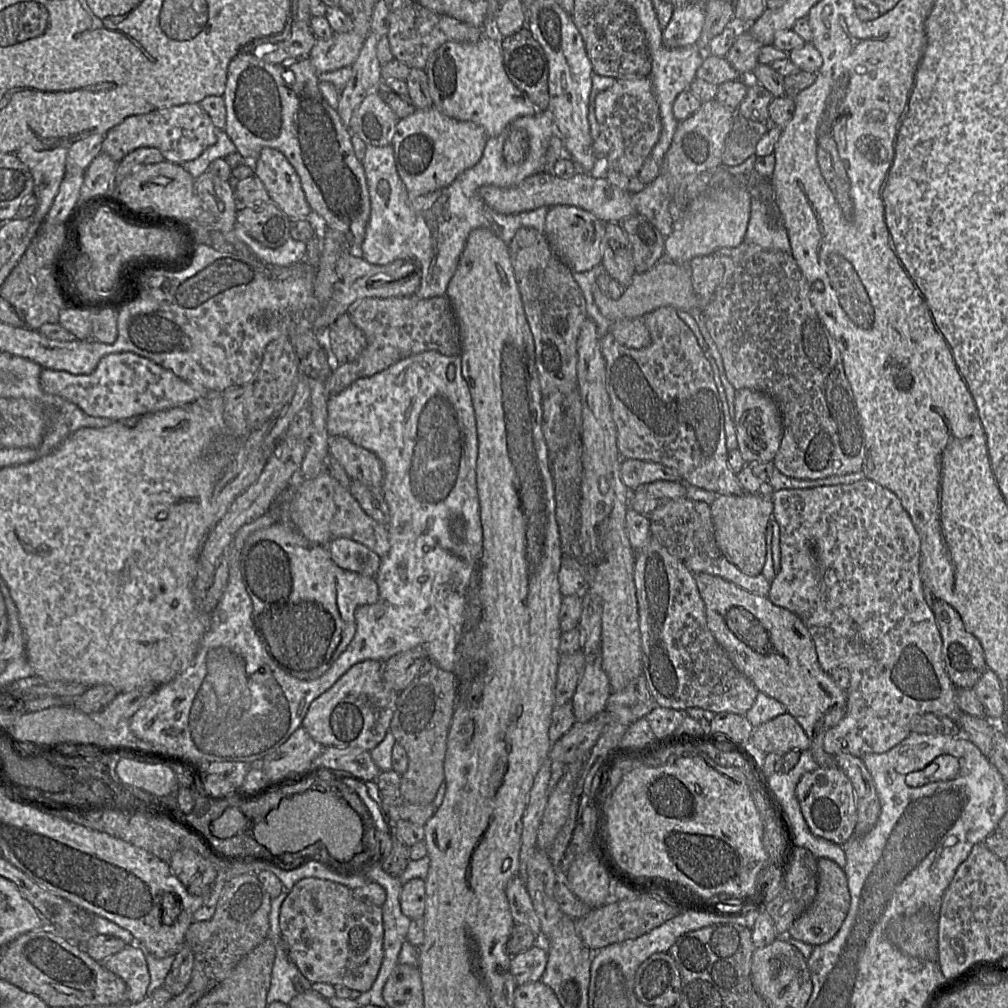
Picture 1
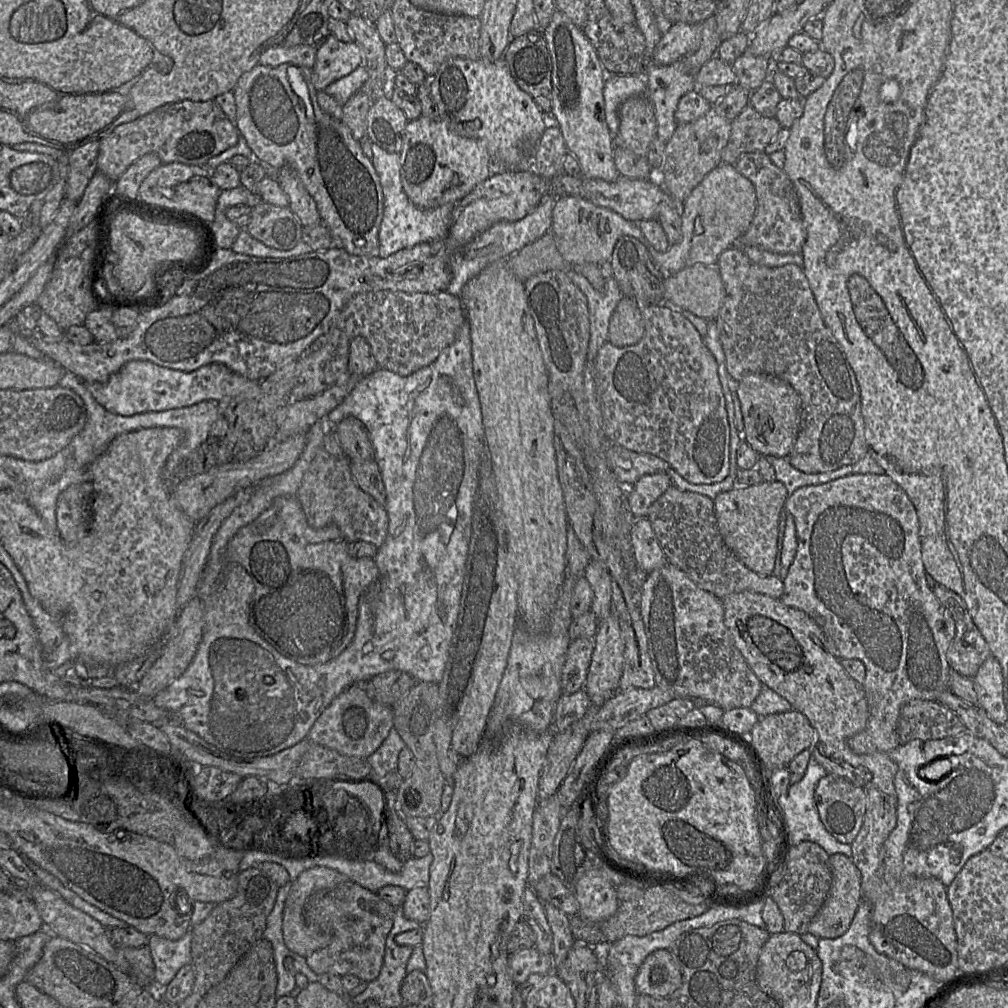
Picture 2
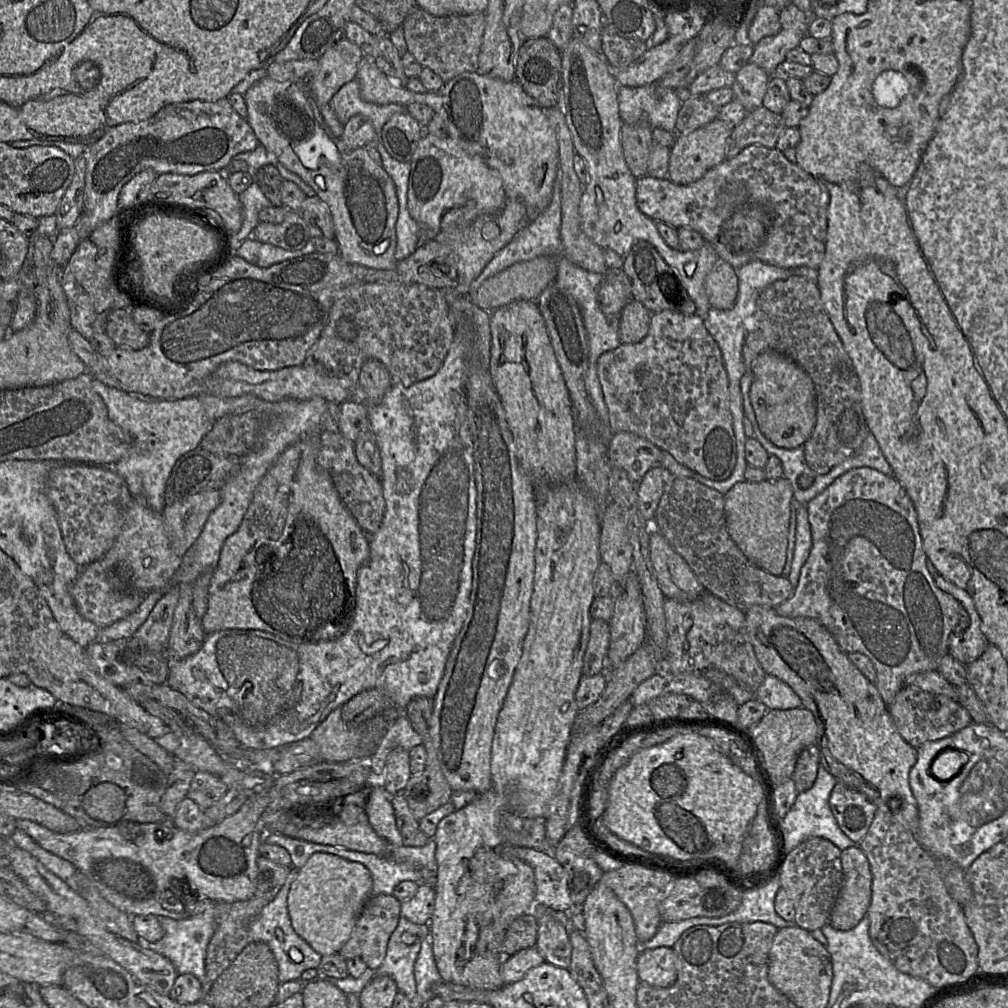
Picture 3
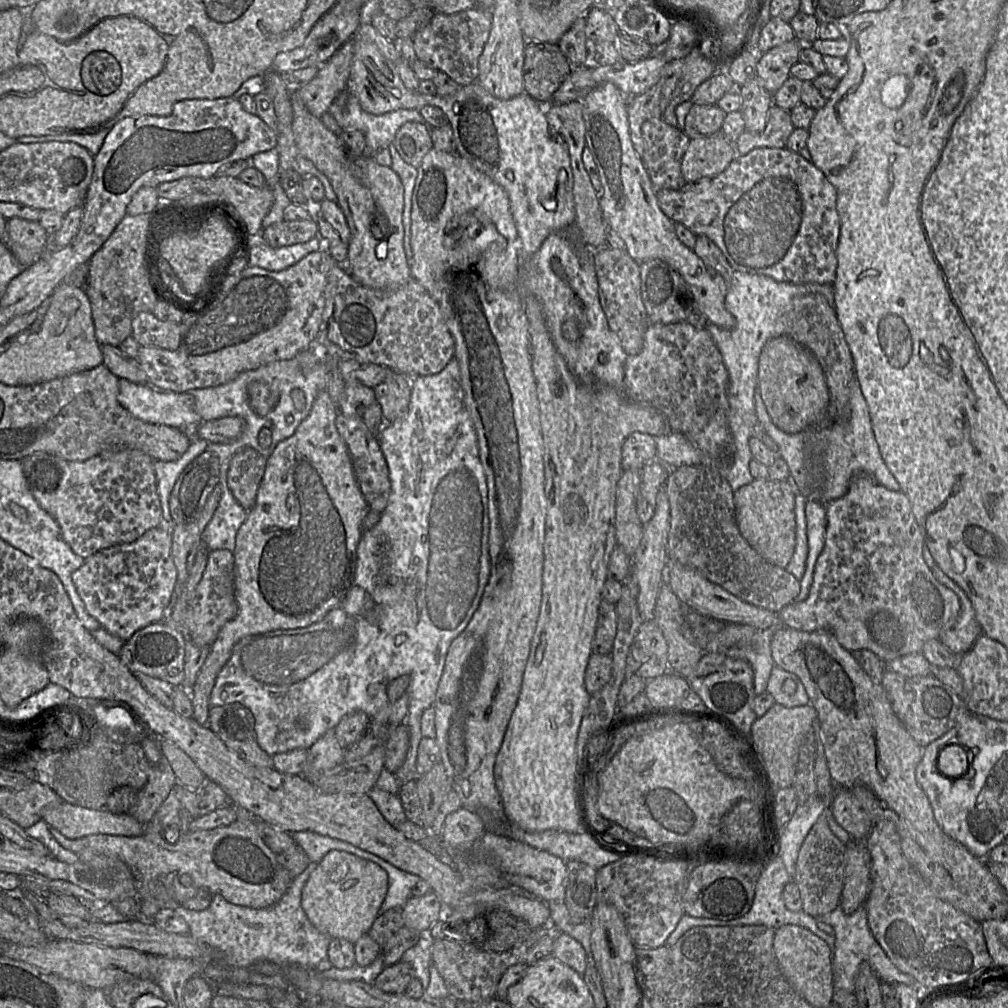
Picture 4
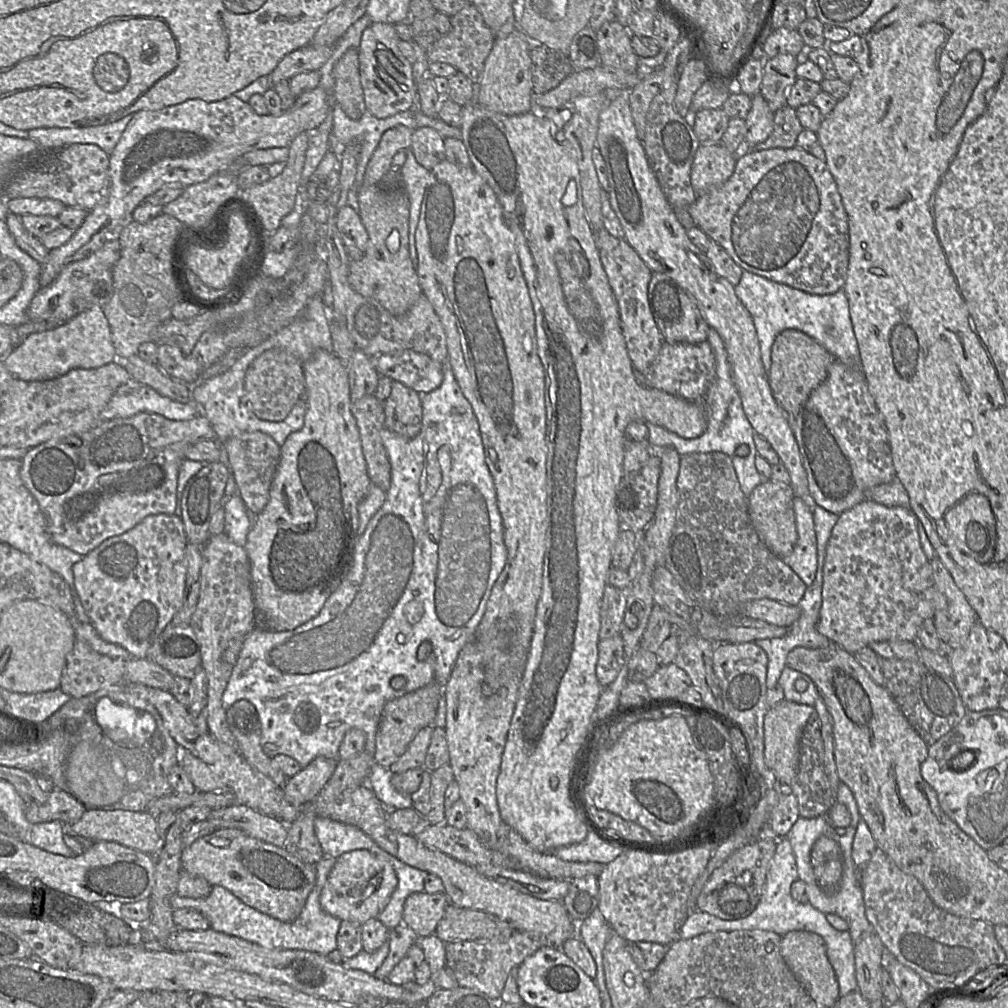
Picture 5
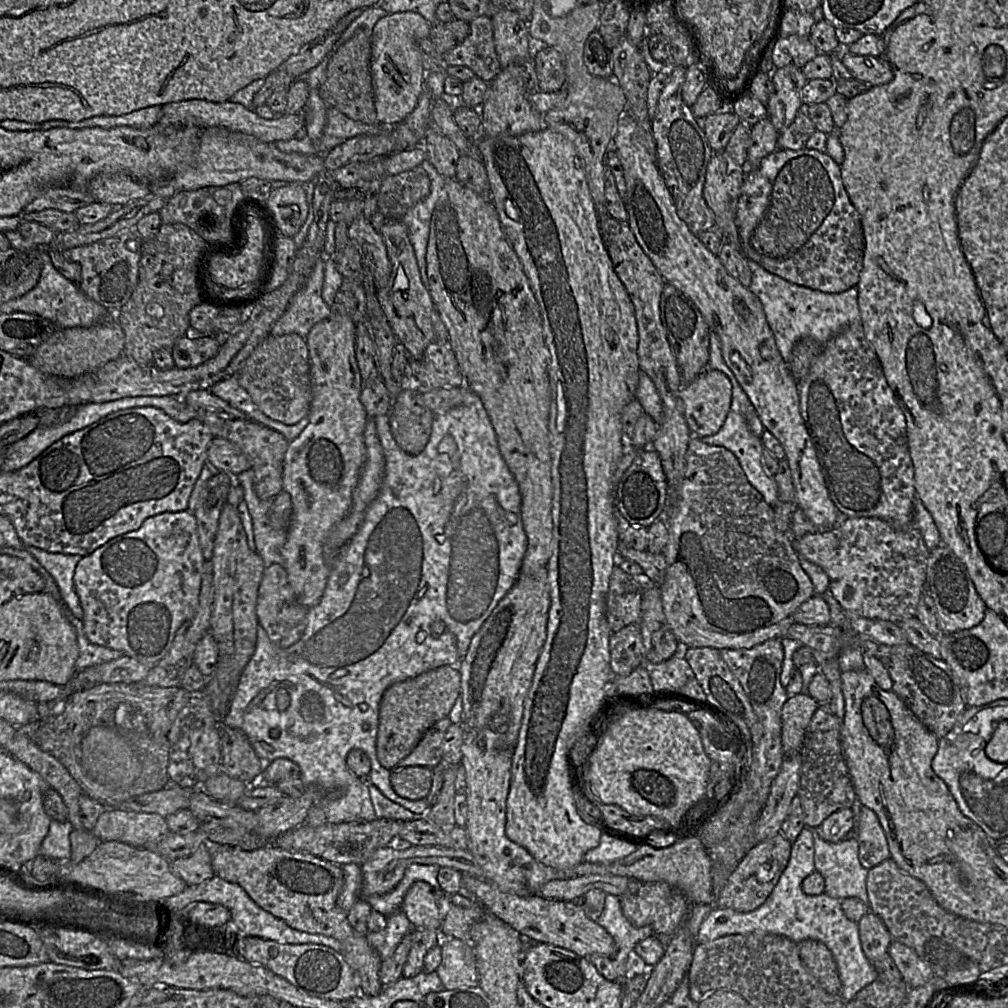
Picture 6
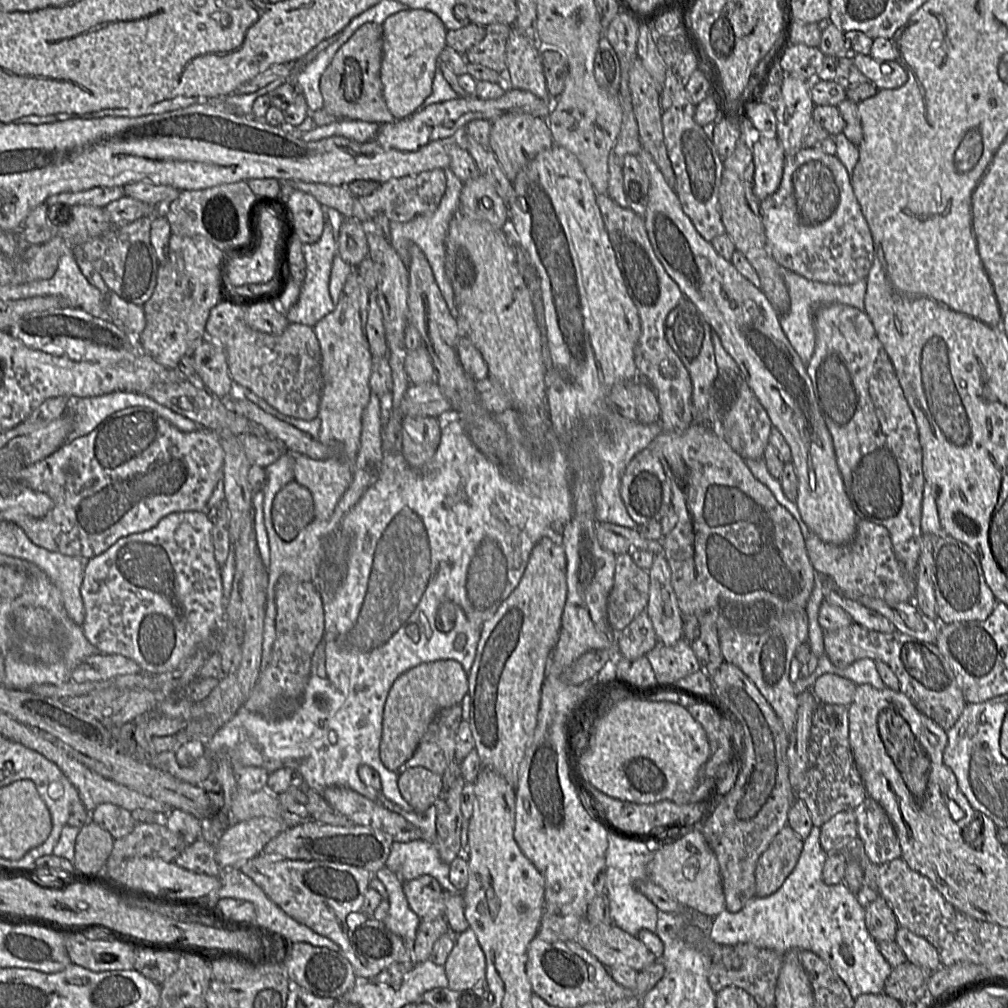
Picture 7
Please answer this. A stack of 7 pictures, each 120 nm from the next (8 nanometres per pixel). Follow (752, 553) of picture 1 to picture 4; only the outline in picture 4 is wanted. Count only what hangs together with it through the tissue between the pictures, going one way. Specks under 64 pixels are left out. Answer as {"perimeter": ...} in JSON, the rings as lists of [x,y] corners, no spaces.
{"perimeter":[[[754,479],[734,492],[735,519],[742,537],[766,562],[785,568],[795,549],[795,489],[789,480]]]}

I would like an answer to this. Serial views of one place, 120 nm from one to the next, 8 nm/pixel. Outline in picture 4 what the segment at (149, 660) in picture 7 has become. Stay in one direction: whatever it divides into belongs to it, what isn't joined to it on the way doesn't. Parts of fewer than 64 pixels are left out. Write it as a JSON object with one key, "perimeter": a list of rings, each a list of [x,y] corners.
{"perimeter":[[[157,526],[147,530],[143,535],[133,542],[118,544],[106,549],[102,549],[85,559],[82,566],[71,574],[71,580],[83,604],[85,613],[95,622],[97,622],[100,628],[105,630],[110,635],[119,638],[122,642],[127,641],[134,633],[145,628],[146,626],[163,621],[164,617],[166,616],[166,610],[171,601],[177,576],[176,567],[171,556],[171,544],[172,539],[170,528],[166,526]]]}

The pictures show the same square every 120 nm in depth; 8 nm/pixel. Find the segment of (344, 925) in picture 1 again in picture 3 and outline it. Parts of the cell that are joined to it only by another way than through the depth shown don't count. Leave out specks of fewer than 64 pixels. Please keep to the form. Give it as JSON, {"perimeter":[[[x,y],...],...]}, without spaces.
{"perimeter":[[[371,895],[353,927],[350,938],[344,943],[338,954],[346,960],[359,957],[368,968],[378,969],[385,958],[389,938],[398,925],[401,903],[393,895]]]}

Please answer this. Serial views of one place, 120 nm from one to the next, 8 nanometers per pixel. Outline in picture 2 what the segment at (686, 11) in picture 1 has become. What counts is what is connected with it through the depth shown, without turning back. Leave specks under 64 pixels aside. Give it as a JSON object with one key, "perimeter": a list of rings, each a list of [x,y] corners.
{"perimeter":[[[683,22],[673,23],[661,36],[655,47],[653,61],[659,65],[670,65],[694,52],[701,40],[701,25]]]}

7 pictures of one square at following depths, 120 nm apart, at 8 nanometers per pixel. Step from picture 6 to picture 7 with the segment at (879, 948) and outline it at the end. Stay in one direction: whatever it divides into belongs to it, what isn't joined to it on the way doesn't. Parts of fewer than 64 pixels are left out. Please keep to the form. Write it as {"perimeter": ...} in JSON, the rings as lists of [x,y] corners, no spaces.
{"perimeter":[[[881,896],[866,905],[865,924],[877,944],[881,941],[894,941],[896,938],[896,917]]]}

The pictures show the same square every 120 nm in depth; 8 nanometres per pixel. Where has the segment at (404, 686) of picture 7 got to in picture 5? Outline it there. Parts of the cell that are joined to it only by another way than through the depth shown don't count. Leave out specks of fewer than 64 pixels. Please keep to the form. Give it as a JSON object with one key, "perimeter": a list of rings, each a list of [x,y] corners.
{"perimeter":[[[433,681],[385,703],[376,733],[374,762],[389,768],[406,751],[409,743],[422,728],[433,726],[443,690],[441,685]]]}

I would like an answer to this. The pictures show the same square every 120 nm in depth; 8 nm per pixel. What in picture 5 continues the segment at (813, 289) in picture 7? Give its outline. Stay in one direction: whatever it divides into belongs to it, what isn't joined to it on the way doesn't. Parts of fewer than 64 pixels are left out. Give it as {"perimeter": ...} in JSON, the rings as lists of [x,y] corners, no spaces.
{"perimeter":[[[744,270],[734,291],[753,319],[766,371],[771,365],[771,347],[775,337],[787,329],[798,330],[815,339],[842,363],[859,364],[857,341],[843,288],[832,294],[811,294]]]}

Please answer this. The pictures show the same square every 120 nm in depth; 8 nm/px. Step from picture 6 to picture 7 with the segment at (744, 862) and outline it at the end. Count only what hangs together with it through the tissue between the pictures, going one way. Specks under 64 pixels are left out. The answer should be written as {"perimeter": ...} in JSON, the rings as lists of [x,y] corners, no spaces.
{"perimeter":[[[788,825],[782,828],[759,857],[755,877],[756,896],[776,892],[795,868],[804,840]]]}

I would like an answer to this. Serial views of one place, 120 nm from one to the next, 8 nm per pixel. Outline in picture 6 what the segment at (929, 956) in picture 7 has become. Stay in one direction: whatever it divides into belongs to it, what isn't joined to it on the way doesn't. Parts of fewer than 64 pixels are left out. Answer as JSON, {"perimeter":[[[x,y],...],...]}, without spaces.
{"perimeter":[[[892,941],[887,953],[898,967],[903,981],[910,988],[922,986],[934,977],[928,963],[922,960],[912,948],[898,941]]]}

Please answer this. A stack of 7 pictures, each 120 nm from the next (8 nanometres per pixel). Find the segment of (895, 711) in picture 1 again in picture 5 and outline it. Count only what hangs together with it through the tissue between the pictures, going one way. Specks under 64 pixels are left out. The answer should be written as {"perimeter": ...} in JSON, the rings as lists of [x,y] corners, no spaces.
{"perimeter":[[[866,499],[838,515],[825,549],[821,607],[817,630],[848,653],[874,642],[917,642],[917,631],[926,619],[934,619],[939,590],[919,538],[919,520],[909,508],[887,507]]]}

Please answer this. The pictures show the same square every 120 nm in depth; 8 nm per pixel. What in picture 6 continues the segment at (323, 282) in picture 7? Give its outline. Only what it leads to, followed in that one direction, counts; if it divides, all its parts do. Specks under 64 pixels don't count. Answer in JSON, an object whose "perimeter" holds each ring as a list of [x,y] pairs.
{"perimeter":[[[324,249],[305,285],[294,295],[284,314],[273,325],[270,335],[298,334],[306,338],[315,324],[332,313],[322,297]]]}

